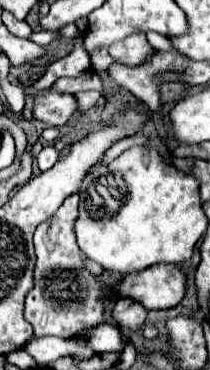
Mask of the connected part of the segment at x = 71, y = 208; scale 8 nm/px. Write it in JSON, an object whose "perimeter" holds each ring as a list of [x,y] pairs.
{"perimeter":[[[79,194],[67,196],[67,200],[61,204],[61,208],[39,228],[35,230],[35,254],[37,254],[37,266],[35,266],[35,286],[25,298],[25,318],[31,322],[35,336],[59,336],[59,338],[73,338],[77,336],[83,328],[95,326],[105,322],[103,320],[103,302],[107,298],[105,286],[95,280],[91,272],[83,268],[85,256],[81,254],[77,242],[75,242],[75,232],[73,232],[73,222],[77,218],[77,204],[79,204]]]}

